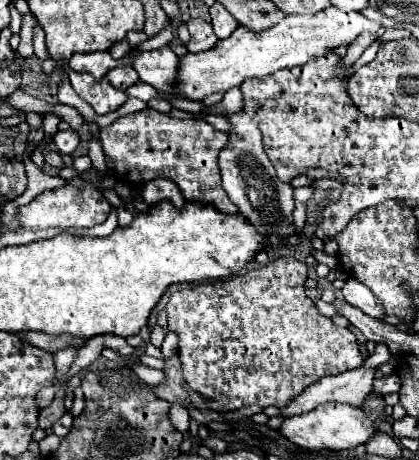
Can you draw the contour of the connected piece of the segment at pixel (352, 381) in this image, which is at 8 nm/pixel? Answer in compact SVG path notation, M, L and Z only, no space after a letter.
M377 343L373 355L369 355L369 357L365 359L365 363L363 363L359 369L347 371L347 373L339 373L339 375L329 375L329 377L319 379L317 383L313 383L311 387L307 387L301 395L297 395L297 397L291 401L291 405L287 405L287 407L281 409L283 417L293 417L293 415L309 413L309 411L315 409L317 405L329 403L329 401L335 401L335 403L347 403L347 405L353 405L353 407L361 407L363 401L365 401L365 397L373 391L371 385L373 385L373 373L375 373L375 369L377 369L379 365L387 363L387 361L391 359L391 355L393 355L393 353L387 349L387 345Z

